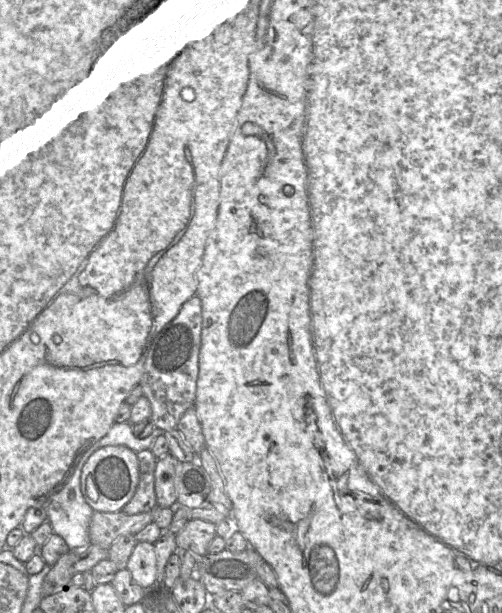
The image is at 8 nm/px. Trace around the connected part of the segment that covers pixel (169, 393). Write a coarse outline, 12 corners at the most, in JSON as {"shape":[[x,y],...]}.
{"shape":[[201,300],[149,348],[140,386],[150,420],[176,429],[194,407]]}

